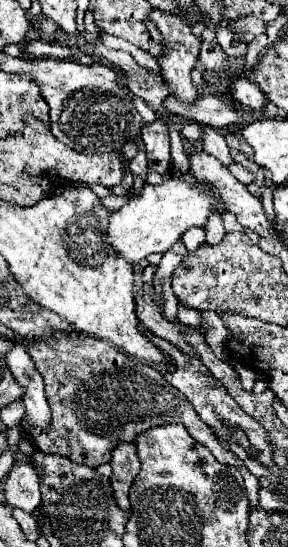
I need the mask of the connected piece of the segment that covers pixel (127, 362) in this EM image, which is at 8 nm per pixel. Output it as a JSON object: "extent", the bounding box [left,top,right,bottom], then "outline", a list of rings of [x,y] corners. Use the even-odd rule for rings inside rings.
{"extent":[29,332,259,506],"outline":[[[55,332],[49,338],[35,340],[29,344],[29,354],[45,380],[45,394],[53,412],[49,432],[33,432],[33,444],[37,450],[67,456],[77,464],[97,468],[99,464],[111,462],[111,452],[117,444],[133,442],[137,434],[153,426],[181,422],[189,434],[197,442],[205,444],[221,464],[241,472],[247,498],[251,506],[257,504],[259,480],[251,476],[233,452],[215,440],[213,430],[197,416],[197,412],[193,412],[185,396],[181,396],[181,392],[173,388],[159,370],[135,362],[109,342],[75,332]]]}

